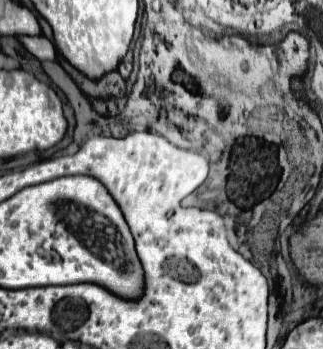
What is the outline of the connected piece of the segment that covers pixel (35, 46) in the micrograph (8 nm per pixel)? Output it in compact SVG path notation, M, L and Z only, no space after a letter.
M21 37L21 43L39 61L55 61L55 47L47 37Z

